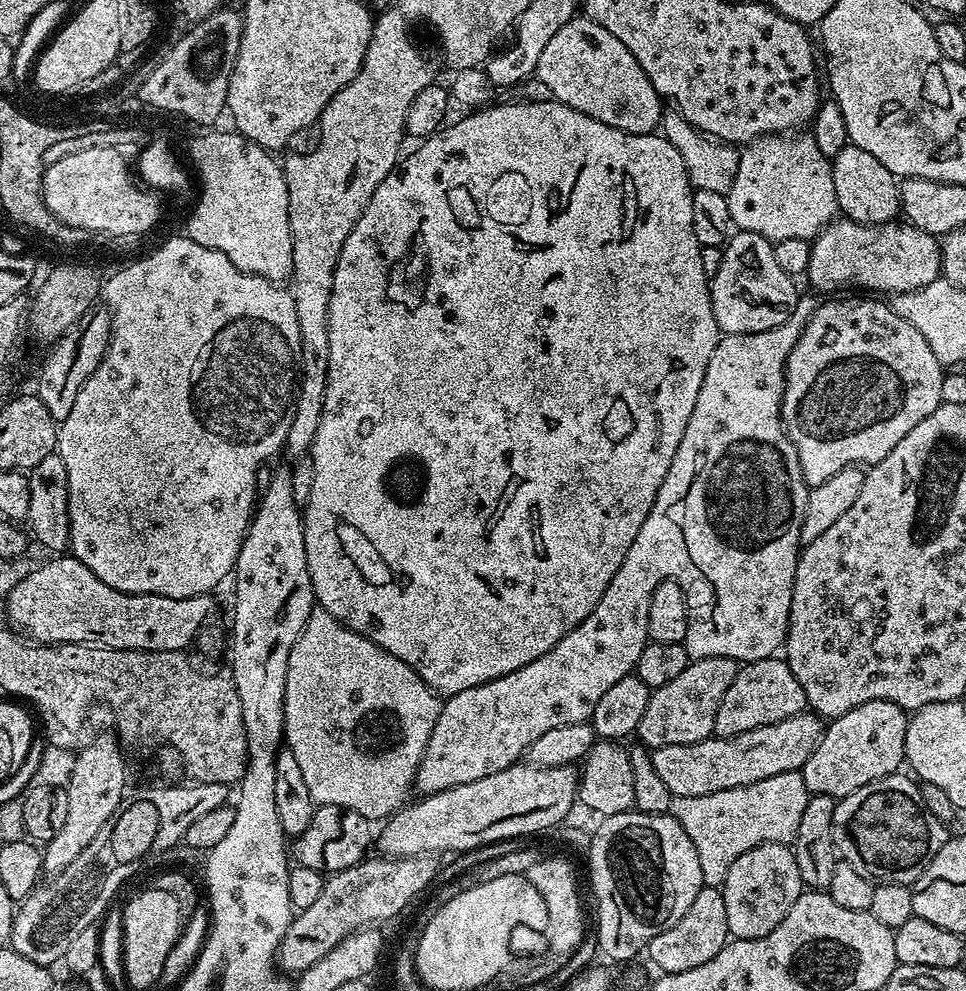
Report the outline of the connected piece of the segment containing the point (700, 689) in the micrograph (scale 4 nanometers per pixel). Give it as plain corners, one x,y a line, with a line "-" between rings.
701,655
700,660
693,659
666,686
652,689
650,702
646,702
646,711
642,722
638,722
635,735
640,736
639,743
651,750
662,746
686,746
709,739
716,731
718,706
730,690
738,671
737,661
730,658

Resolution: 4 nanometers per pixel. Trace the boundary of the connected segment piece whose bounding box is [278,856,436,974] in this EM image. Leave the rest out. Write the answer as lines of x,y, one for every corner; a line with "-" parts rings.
432,856
372,859
365,858
350,866
350,870
331,873
325,879
317,900
293,915
278,953
279,967
285,973
304,972
314,966
318,958
324,958
334,945
342,942
342,938
360,928
379,925
379,920
394,919
419,892
427,893
433,887
436,864

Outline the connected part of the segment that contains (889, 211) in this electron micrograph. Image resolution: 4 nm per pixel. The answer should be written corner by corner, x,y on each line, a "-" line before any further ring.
851,142
838,154
831,157
834,174
834,194
837,209
847,219
857,220
860,224
887,224
897,219
900,212
900,186
897,177
886,166
882,166
868,154

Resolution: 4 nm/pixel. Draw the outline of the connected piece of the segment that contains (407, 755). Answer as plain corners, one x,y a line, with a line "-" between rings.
315,607
302,630
298,634
298,642
294,642
294,650
290,650
290,666
286,666
286,698
284,699
284,739
287,751
294,754
298,767
302,769
302,779
310,790
310,798
315,800
317,805
333,804
350,810
358,810
369,822
383,821
392,815
409,799
408,791
411,793
414,788
416,771
424,757
426,742
434,730
434,722
438,722
440,713
441,697
433,692
432,687
402,658
390,654
382,646
378,646
375,640
366,638
361,632
355,632
347,628
345,624
339,624
336,617
331,616
322,607

